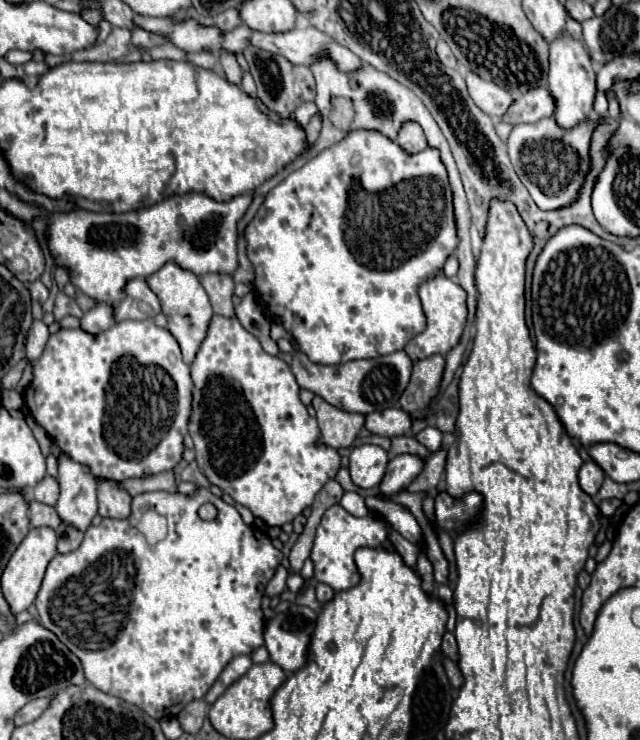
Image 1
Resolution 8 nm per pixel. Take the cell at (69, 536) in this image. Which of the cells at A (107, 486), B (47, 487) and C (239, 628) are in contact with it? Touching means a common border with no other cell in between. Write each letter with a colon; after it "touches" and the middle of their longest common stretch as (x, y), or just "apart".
A: apart
B: apart
C: touches (74, 548)

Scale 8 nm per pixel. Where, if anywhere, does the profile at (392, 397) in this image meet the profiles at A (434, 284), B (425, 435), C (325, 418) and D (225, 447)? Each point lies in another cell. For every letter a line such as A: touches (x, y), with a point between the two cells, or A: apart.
A: touches (408, 355)
B: apart
C: touches (338, 406)
D: touches (294, 377)

